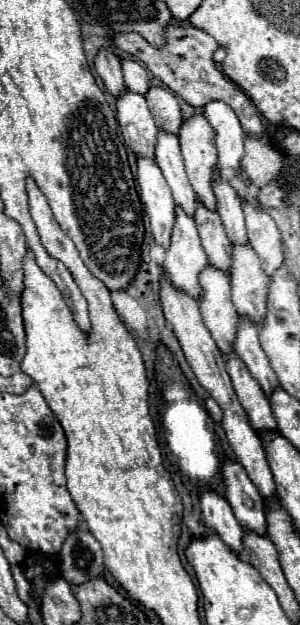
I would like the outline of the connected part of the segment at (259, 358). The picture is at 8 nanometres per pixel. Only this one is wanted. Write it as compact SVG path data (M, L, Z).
M239 315L237 335L235 335L235 353L243 359L243 363L251 371L251 375L259 381L261 389L269 397L271 391L279 385L279 381L275 377L275 371L269 365L265 351L259 345L257 329L259 327L247 315Z

